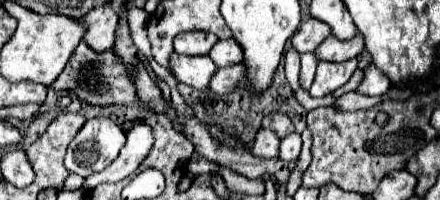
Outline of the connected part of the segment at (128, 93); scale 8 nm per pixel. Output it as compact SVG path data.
M79 42L79 46L75 48L71 60L67 62L67 68L59 74L59 78L51 84L51 88L55 92L73 92L77 94L83 102L89 104L99 104L99 106L107 106L107 104L127 104L127 102L139 102L139 96L135 92L133 86L133 78L129 72L125 72L125 66L117 62L117 56L109 50L109 52L93 52L85 42Z

